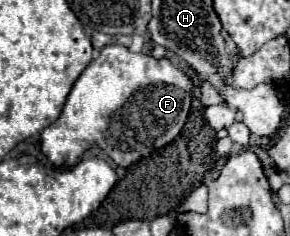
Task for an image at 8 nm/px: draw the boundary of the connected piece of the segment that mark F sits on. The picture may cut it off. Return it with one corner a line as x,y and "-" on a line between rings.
108,45
74,83
58,121
54,121
48,129
42,131
40,149
52,165
72,167
84,151
98,145
118,167
130,167
132,163
140,161
142,157
148,157
150,153
162,149
178,137
190,111
190,93
190,77
184,75
178,67
174,67
168,59
158,61
144,53
132,53
122,45

